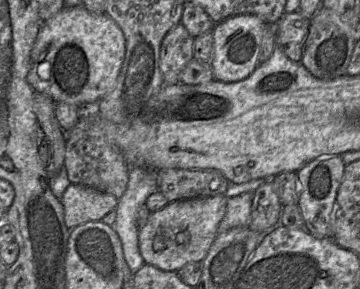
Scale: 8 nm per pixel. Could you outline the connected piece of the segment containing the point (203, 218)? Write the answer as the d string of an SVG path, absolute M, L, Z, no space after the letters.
M225 195L195 197L168 202L161 210L150 213L146 224L138 230L139 251L145 264L177 272L188 263L202 262L217 236L226 205Z

